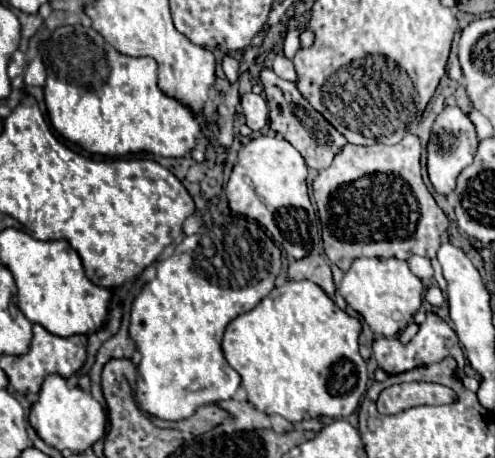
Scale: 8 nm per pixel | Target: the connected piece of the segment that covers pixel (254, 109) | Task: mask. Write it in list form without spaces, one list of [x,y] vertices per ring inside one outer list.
[[[244,93],[240,97],[240,107],[242,107],[242,115],[246,119],[246,125],[252,129],[252,131],[260,131],[266,121],[268,121],[268,105],[264,101],[262,95],[256,95],[256,93]]]

